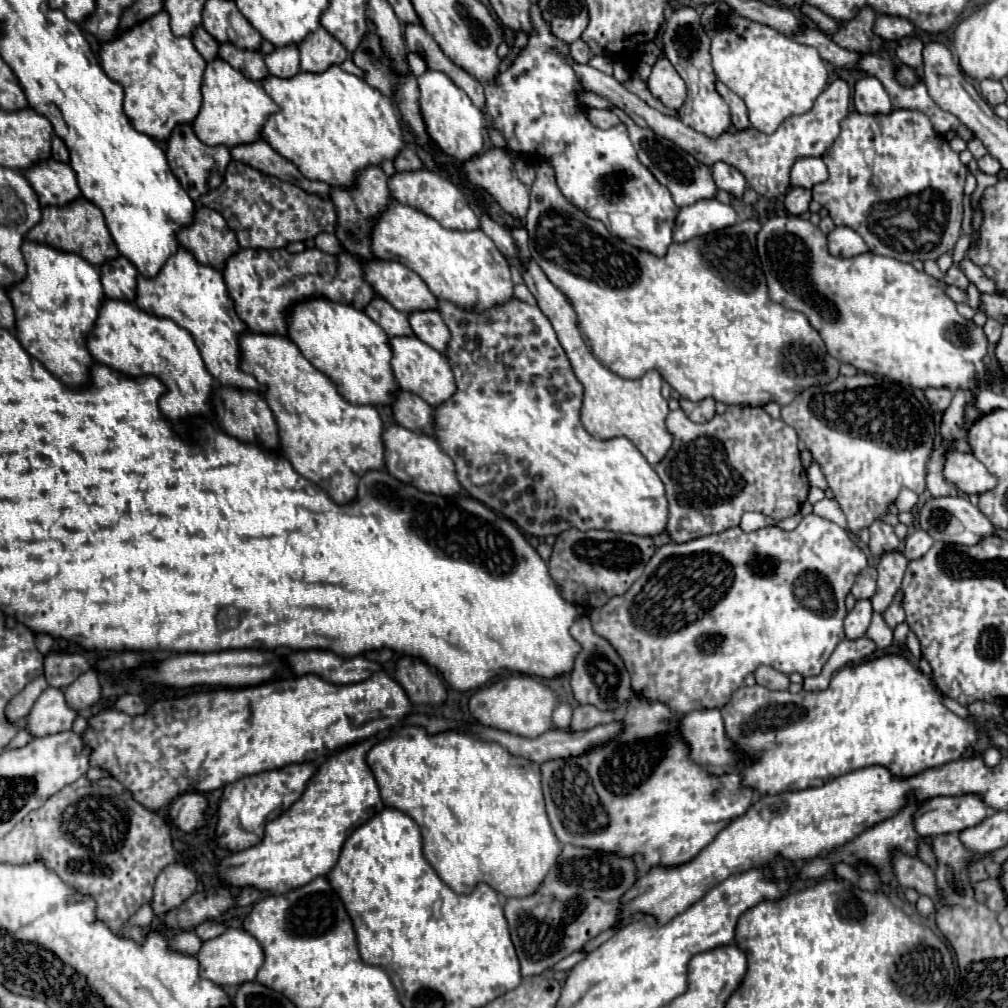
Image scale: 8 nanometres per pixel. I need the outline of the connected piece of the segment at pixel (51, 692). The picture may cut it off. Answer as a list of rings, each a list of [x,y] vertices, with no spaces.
[[[48,686],[34,702],[28,714],[28,732],[32,738],[58,734],[72,728],[76,712],[64,702],[64,694],[58,688]]]

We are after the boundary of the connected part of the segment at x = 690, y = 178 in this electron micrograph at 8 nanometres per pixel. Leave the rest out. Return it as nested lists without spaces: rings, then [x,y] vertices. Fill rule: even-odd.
[[[614,106],[612,112],[616,112],[618,118],[628,126],[628,134],[638,152],[640,162],[656,176],[656,180],[662,186],[666,186],[670,190],[670,194],[678,206],[690,206],[702,198],[716,196],[716,184],[712,180],[712,172],[708,166],[704,166],[702,162],[696,162],[696,158],[692,158],[692,154],[688,154],[686,150],[680,150],[680,146],[676,146],[674,142],[668,142],[668,138],[660,138],[658,134],[652,134],[652,130],[644,130],[642,126],[636,126],[636,122],[632,122],[632,118],[628,114],[624,114],[624,110]]]

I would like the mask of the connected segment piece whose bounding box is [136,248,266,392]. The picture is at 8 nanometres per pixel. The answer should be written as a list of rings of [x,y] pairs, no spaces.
[[[178,248],[178,252],[170,256],[168,262],[154,278],[138,276],[136,306],[152,316],[168,318],[178,326],[184,326],[184,330],[192,334],[208,372],[220,384],[232,386],[238,390],[266,392],[266,388],[258,384],[252,374],[246,374],[240,368],[234,368],[240,364],[240,358],[242,358],[240,336],[246,332],[246,324],[238,318],[234,310],[234,300],[228,294],[222,274],[210,266],[198,264],[196,258],[184,248]]]

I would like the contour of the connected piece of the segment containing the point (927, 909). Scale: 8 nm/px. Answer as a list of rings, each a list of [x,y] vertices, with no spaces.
[[[920,896],[916,908],[918,908],[918,914],[924,916],[924,918],[928,918],[928,916],[932,916],[936,912],[936,906],[934,906],[934,902],[928,896]]]

